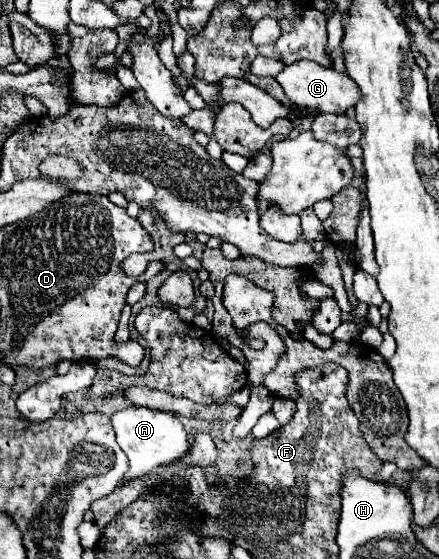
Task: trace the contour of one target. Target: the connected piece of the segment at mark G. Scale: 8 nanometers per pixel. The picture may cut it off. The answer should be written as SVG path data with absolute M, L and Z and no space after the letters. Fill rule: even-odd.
M295 61L287 65L277 75L277 81L293 105L299 105L305 109L319 109L319 113L345 113L359 99L359 89L347 73L339 73L315 61Z

